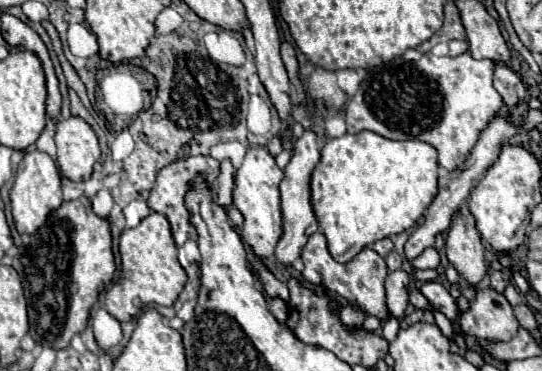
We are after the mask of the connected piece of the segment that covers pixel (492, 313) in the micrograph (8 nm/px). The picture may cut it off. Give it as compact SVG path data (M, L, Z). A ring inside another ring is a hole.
M481 284L469 300L469 310L461 314L461 330L481 340L507 342L517 334L519 322L515 320L507 298L491 286Z

